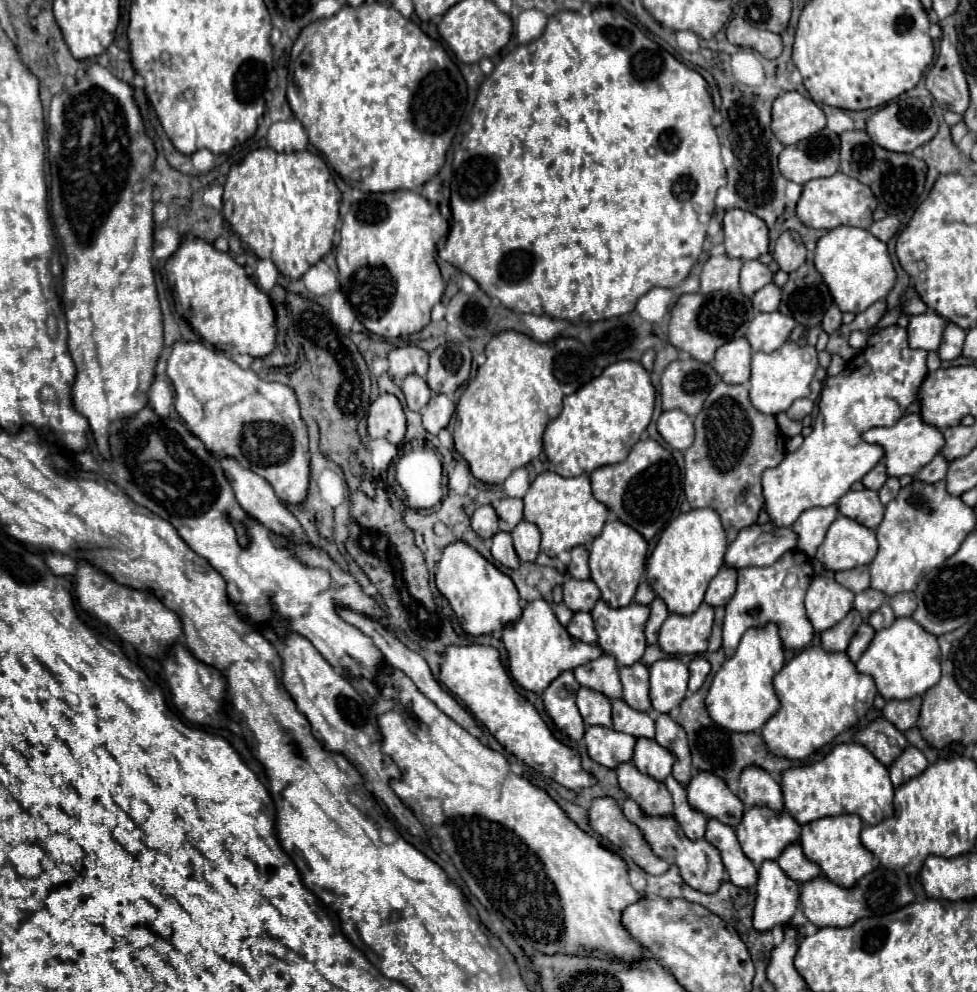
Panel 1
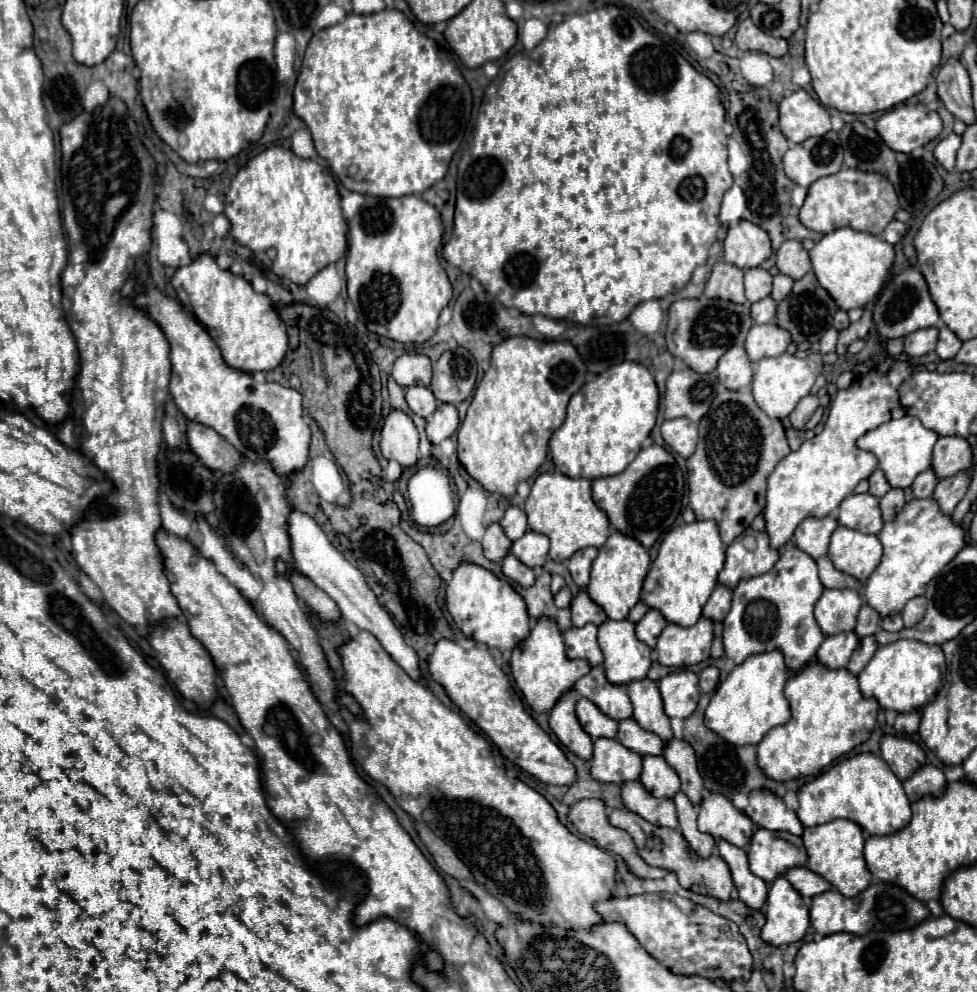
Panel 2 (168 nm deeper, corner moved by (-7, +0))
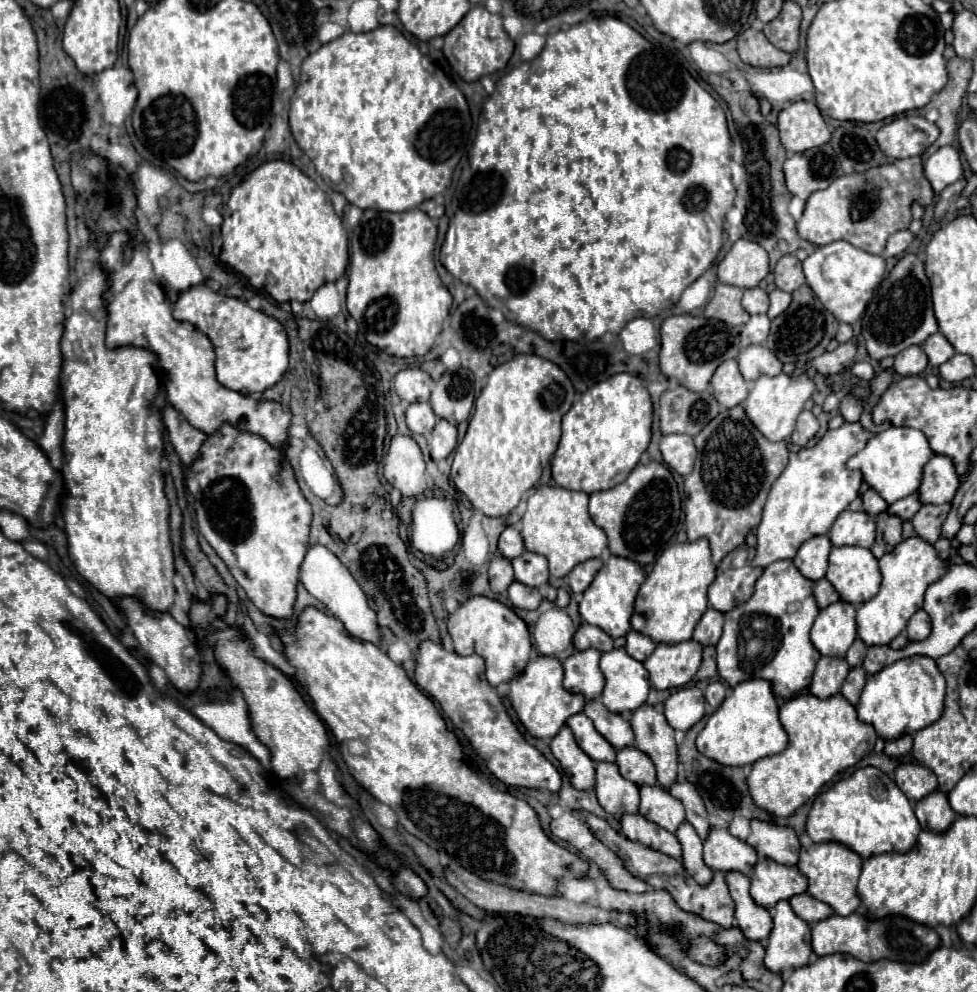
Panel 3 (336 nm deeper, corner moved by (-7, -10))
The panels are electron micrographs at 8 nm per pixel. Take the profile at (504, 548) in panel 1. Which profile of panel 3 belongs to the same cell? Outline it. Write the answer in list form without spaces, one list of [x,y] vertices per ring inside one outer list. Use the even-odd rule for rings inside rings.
[[[512,581],[512,585],[508,587],[508,599],[512,601],[514,607],[520,609],[536,609],[542,601],[542,595],[538,593],[538,589],[528,587],[520,581]]]

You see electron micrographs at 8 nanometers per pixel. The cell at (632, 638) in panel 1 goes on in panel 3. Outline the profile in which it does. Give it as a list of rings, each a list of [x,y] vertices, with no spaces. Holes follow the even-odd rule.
[[[624,647],[604,651],[600,657],[600,669],[606,677],[600,701],[614,713],[634,711],[646,703],[650,691],[650,679],[646,667],[630,657]]]

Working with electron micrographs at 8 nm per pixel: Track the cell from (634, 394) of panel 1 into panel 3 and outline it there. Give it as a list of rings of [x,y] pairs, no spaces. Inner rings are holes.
[[[630,373],[612,375],[606,381],[584,391],[580,401],[574,403],[570,407],[570,411],[562,417],[562,439],[552,457],[554,481],[564,489],[584,491],[588,495],[622,483],[622,479],[626,479],[626,475],[640,461],[640,455],[648,449],[648,443],[652,437],[654,409],[652,409],[652,399],[648,399],[648,395],[650,393],[648,393],[646,385],[642,383],[642,379],[636,375],[630,375]]]

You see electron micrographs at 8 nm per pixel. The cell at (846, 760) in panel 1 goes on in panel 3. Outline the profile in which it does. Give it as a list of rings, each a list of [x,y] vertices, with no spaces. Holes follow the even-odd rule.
[[[862,767],[850,777],[836,781],[828,791],[820,793],[806,821],[806,833],[814,843],[838,841],[854,849],[860,857],[878,853],[906,853],[914,847],[920,825],[910,799],[898,785],[876,767]]]

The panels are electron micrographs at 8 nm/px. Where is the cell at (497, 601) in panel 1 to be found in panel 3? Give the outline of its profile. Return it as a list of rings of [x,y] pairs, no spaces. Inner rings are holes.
[[[474,595],[468,601],[460,603],[454,613],[448,617],[448,633],[454,641],[456,653],[472,655],[478,653],[486,661],[486,679],[490,685],[500,685],[502,681],[510,681],[512,677],[520,675],[530,659],[532,643],[528,625],[510,609],[508,605],[484,597]]]

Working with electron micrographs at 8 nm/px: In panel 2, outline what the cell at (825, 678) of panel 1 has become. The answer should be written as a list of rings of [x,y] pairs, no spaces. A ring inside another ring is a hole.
[[[810,663],[802,671],[796,673],[796,677],[790,677],[784,695],[790,703],[792,709],[792,719],[782,725],[774,727],[756,747],[758,751],[758,767],[764,771],[766,777],[774,781],[790,781],[790,779],[800,779],[800,777],[816,777],[822,773],[830,763],[840,759],[842,755],[850,753],[854,747],[862,745],[868,741],[874,725],[876,725],[876,715],[878,715],[878,703],[874,699],[864,699],[860,689],[858,689],[858,679],[848,671],[848,669],[826,669],[820,663]]]

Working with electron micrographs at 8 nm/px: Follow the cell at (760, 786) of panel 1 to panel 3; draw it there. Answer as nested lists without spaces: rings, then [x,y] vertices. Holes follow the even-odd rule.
[[[752,819],[750,835],[746,839],[758,853],[758,857],[770,857],[784,865],[796,865],[800,853],[800,841],[792,827],[780,827],[770,821]]]

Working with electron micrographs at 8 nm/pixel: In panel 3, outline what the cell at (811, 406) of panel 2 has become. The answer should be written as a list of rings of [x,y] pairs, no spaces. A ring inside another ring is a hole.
[[[802,411],[798,415],[796,429],[792,433],[792,443],[804,447],[816,433],[818,433],[818,419],[812,415],[812,411]]]

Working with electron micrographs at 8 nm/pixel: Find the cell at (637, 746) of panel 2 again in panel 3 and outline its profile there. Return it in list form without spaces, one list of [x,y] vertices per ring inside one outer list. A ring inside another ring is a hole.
[[[624,747],[618,751],[616,763],[620,767],[620,773],[626,779],[634,781],[636,785],[656,783],[656,767],[644,751],[640,751],[636,747]]]

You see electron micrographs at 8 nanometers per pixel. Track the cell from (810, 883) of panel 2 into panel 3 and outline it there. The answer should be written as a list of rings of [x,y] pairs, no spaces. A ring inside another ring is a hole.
[[[800,893],[790,899],[790,905],[794,913],[804,919],[806,923],[816,923],[818,919],[826,919],[826,915],[832,915],[832,907],[828,903],[822,903],[814,899],[810,893]]]

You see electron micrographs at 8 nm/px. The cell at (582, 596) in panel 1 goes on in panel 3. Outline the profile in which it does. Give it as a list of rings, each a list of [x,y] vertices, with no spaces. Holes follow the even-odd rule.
[[[582,623],[574,635],[574,647],[576,647],[576,651],[590,649],[590,647],[594,647],[598,651],[610,651],[614,645],[612,645],[612,637],[606,635],[600,627]]]

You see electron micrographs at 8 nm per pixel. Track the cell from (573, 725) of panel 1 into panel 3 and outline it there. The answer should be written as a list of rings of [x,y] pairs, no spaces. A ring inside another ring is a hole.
[[[562,727],[556,737],[550,741],[554,757],[560,761],[562,769],[570,775],[574,787],[592,789],[594,787],[594,761],[574,743],[570,727]]]

